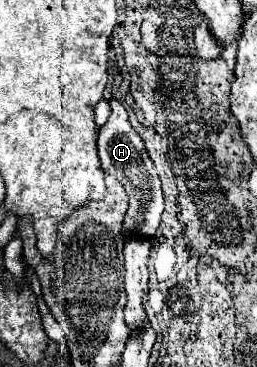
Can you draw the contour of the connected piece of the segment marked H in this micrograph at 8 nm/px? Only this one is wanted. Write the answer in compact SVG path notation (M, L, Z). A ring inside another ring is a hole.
M110 99L112 115L108 117L106 125L98 133L98 155L102 169L112 173L122 187L126 189L126 195L130 199L130 207L124 219L124 227L130 227L132 231L138 231L142 237L154 237L156 227L160 225L160 215L164 211L164 199L162 199L162 187L160 177L154 171L154 165L150 157L146 155L144 161L144 143L140 135L134 131L134 127L128 121L126 107L118 99Z

